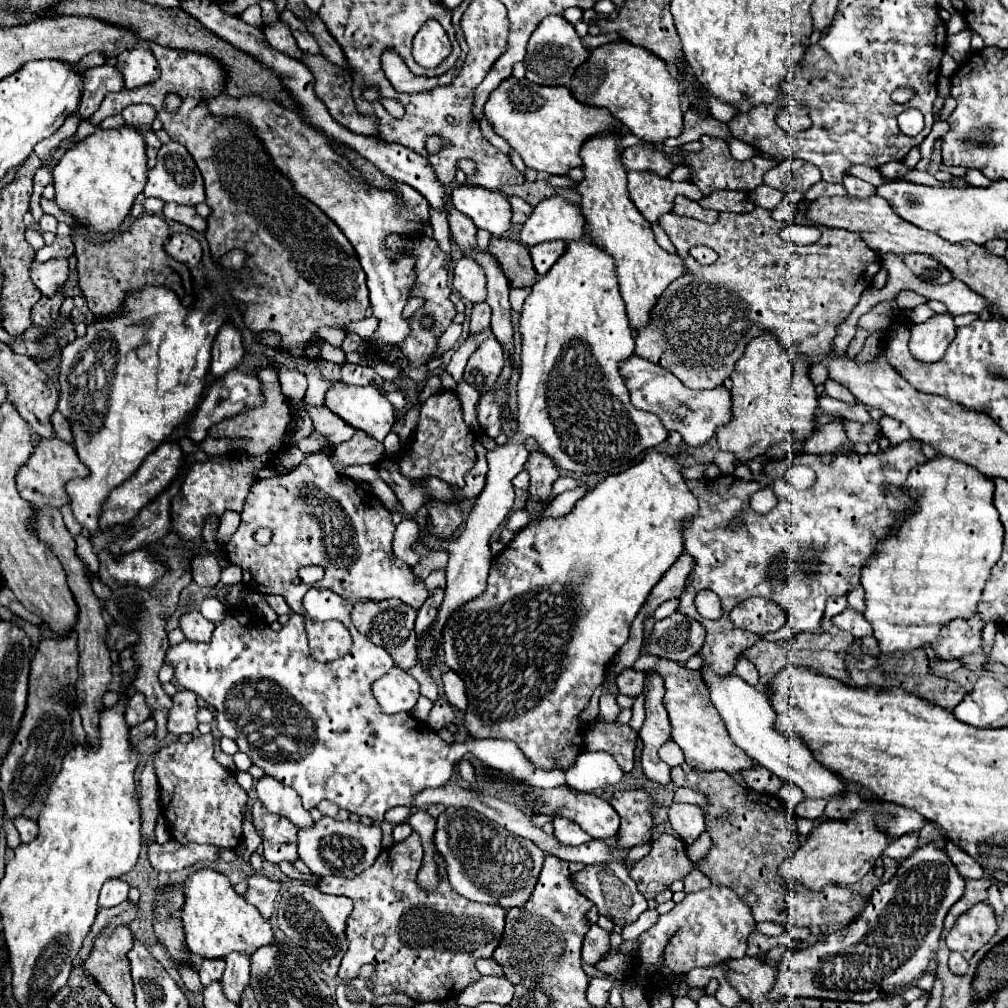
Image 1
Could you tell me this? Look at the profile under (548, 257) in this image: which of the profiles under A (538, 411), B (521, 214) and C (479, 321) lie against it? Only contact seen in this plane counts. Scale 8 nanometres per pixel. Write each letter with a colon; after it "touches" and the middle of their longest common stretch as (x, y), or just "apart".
A: touches (554, 263)
B: apart
C: apart

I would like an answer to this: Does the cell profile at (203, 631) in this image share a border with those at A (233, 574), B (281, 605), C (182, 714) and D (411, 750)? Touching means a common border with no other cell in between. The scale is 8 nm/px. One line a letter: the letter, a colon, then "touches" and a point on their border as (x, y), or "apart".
A: apart
B: apart
C: apart
D: touches (203, 641)

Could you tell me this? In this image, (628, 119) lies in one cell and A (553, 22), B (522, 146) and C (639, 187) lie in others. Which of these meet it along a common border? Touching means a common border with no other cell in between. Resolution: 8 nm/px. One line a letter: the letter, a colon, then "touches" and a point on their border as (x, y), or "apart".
A: touches (578, 67)
B: touches (597, 107)
C: apart

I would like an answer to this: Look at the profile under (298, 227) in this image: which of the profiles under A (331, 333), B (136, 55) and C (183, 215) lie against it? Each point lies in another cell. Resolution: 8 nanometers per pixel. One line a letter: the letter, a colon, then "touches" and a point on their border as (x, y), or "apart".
A: touches (327, 326)
B: touches (159, 70)
C: touches (206, 225)

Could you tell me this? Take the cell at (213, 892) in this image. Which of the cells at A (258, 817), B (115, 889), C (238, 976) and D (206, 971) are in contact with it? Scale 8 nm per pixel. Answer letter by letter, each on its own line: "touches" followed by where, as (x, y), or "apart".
A: apart
B: apart
C: touches (237, 953)
D: touches (210, 959)

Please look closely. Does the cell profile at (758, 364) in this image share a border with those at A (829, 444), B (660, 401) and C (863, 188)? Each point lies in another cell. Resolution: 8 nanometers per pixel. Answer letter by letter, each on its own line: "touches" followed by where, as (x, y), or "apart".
A: touches (812, 434)
B: touches (730, 414)
C: apart

